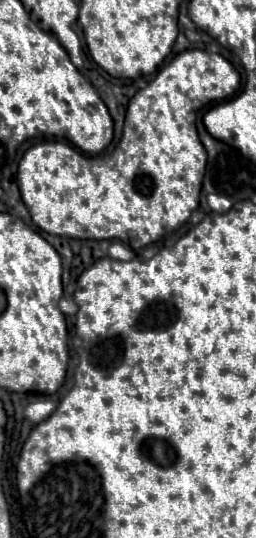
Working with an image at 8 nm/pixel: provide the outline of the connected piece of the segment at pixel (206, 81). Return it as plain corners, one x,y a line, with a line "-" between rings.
190,49
178,53
160,69
148,87
132,97
126,111
122,141
112,153
90,157
65,141
55,140
30,147
18,167
18,187
33,224
50,235
74,239
118,239
132,249
142,249
160,241
166,233
184,225
200,201
206,149
196,131
196,111
212,101
230,99
238,89
240,75
222,55

